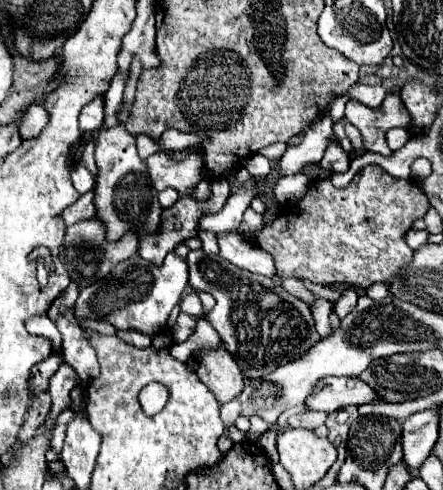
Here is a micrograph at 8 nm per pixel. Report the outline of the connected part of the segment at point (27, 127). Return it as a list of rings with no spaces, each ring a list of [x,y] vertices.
[[[30,104],[26,108],[26,112],[22,114],[22,120],[20,120],[20,134],[22,138],[36,138],[44,126],[48,124],[50,116],[46,114],[46,108],[42,104]]]

